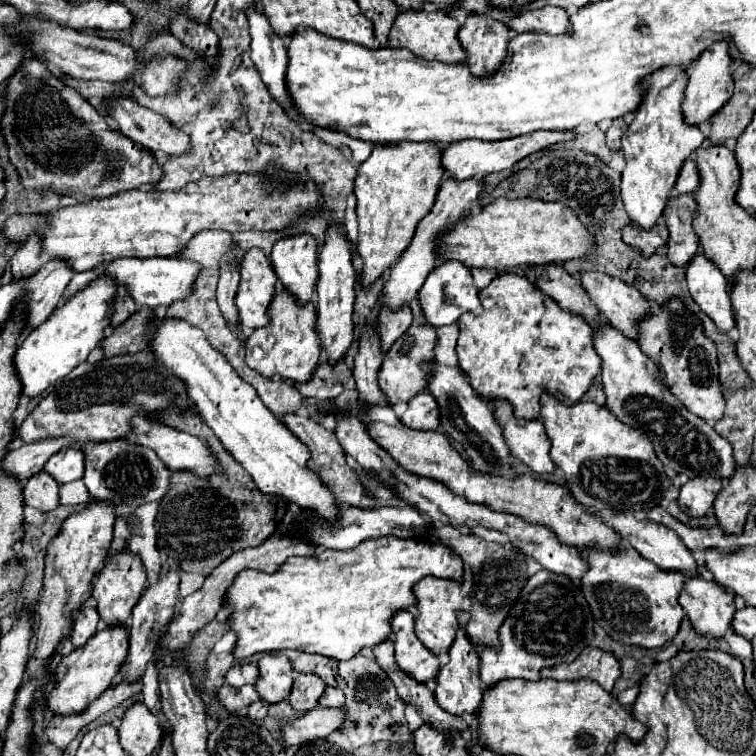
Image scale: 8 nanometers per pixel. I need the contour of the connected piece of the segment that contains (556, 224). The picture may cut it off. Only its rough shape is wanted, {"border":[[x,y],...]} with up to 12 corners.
{"border":[[495,199],[439,239],[465,267],[565,263],[595,249],[571,207]]}

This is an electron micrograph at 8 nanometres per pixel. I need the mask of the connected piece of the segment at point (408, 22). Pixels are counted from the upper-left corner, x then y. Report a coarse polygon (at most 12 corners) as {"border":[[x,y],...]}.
{"border":[[403,11],[389,47],[465,63],[459,23],[445,11]]}

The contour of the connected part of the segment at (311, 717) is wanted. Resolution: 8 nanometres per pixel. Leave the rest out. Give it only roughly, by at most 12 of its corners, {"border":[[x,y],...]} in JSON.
{"border":[[315,707],[281,721],[285,745],[327,737],[343,723],[343,709]]}

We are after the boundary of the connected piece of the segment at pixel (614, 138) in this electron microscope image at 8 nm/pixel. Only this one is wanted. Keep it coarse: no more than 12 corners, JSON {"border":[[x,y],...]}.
{"border":[[619,117],[607,131],[609,149],[621,147],[621,135],[627,123]]}

